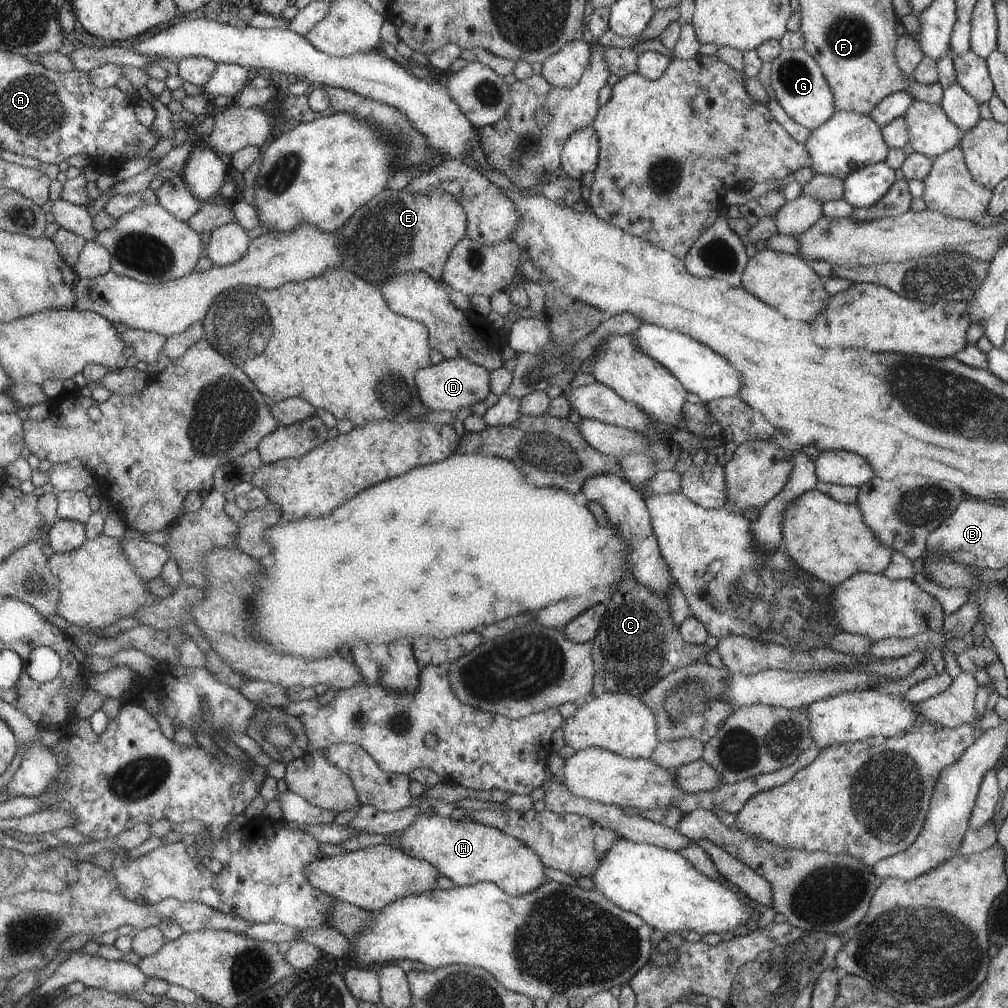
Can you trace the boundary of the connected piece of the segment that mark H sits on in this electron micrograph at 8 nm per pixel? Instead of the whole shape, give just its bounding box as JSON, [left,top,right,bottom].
[398,801,546,896]

